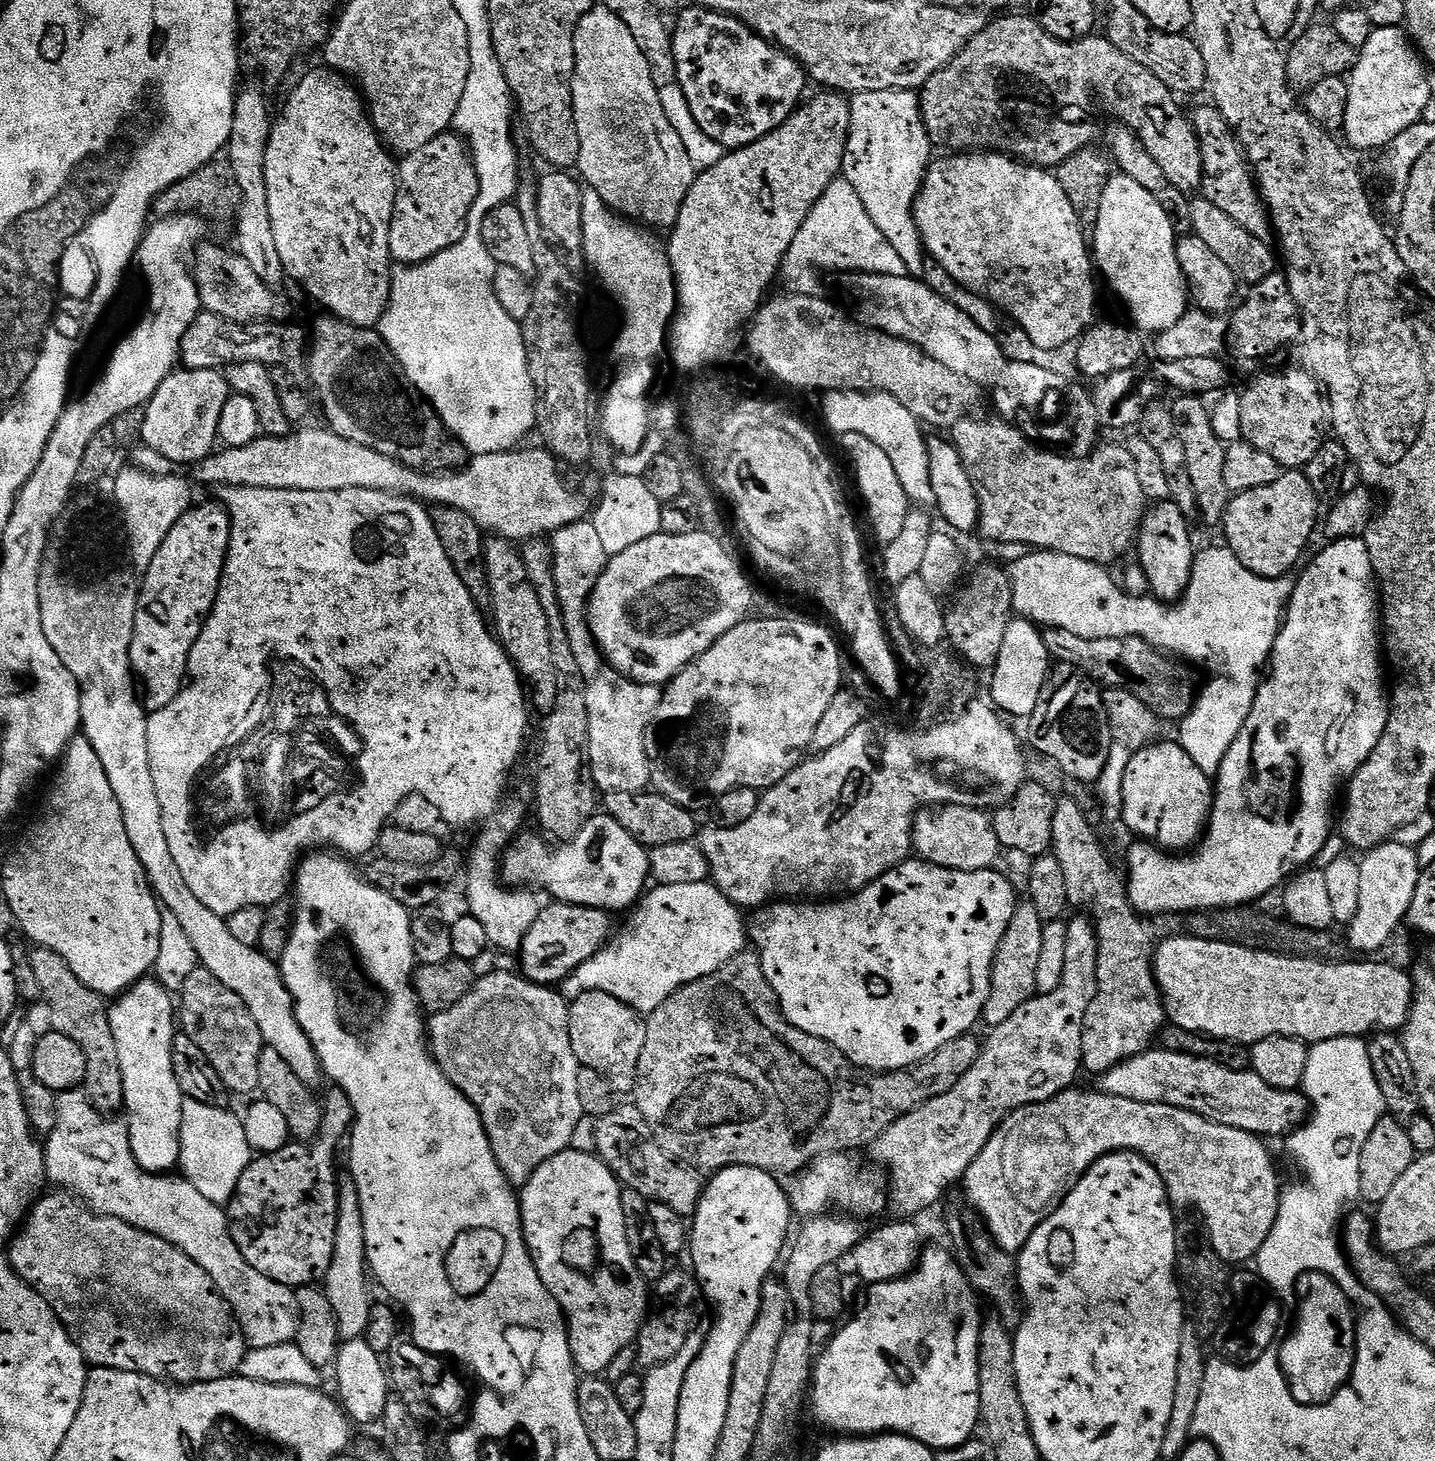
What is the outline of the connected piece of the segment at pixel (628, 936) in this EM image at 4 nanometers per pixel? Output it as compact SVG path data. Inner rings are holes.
M656 884L653 889L639 901L640 913L633 918L632 925L620 937L609 939L594 958L582 962L578 970L562 981L563 995L569 1001L587 992L601 992L626 1002L635 1012L651 1014L680 988L713 976L726 962L745 951L745 917L740 917L741 909L729 902L715 884Z

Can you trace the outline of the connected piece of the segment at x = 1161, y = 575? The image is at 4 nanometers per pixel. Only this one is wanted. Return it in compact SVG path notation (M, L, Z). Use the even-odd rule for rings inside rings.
M1156 502L1144 513L1144 521L1140 524L1140 534L1134 545L1135 555L1141 570L1146 574L1146 587L1155 599L1161 602L1176 602L1184 595L1190 582L1194 547L1192 548L1192 532L1188 529L1189 517L1182 514L1177 504Z

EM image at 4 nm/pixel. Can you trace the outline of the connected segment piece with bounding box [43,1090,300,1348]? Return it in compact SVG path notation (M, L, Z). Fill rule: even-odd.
M83 1091L61 1092L57 1095L56 1101L58 1102L58 1122L43 1145L49 1181L57 1189L71 1192L101 1216L113 1216L130 1226L146 1230L178 1246L178 1250L182 1250L194 1262L198 1262L198 1266L202 1266L202 1270L210 1274L221 1298L232 1307L232 1313L236 1315L236 1320L244 1332L244 1339L252 1348L293 1343L296 1339L296 1331L300 1329L300 1311L296 1305L295 1291L284 1284L266 1278L266 1274L258 1274L258 1270L254 1270L254 1266L250 1266L250 1262L242 1258L232 1232L228 1228L227 1211L221 1205L210 1202L210 1198L205 1198L200 1191L194 1190L194 1186L179 1175L157 1174L142 1170L142 1166L138 1166L134 1158L134 1150L130 1150L127 1123L123 1119L99 1112L88 1101Z

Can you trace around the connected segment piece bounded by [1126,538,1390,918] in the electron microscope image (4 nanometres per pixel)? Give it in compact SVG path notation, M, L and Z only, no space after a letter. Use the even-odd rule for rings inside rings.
M1357 538L1355 540L1334 540L1325 543L1325 548L1317 554L1312 560L1312 565L1305 570L1300 576L1300 581L1295 581L1292 590L1292 599L1288 601L1286 605L1286 615L1281 623L1280 632L1276 636L1276 644L1272 648L1272 655L1270 657L1270 669L1272 673L1267 673L1266 679L1261 683L1260 691L1256 694L1256 701L1254 706L1250 710L1250 714L1246 718L1246 722L1242 726L1242 730L1238 734L1238 738L1234 738L1234 746L1230 746L1230 750L1226 754L1226 758L1222 762L1220 771L1216 773L1214 777L1214 795L1212 798L1212 814L1208 818L1206 825L1206 831L1202 837L1202 841L1195 847L1195 850L1190 854L1188 858L1168 858L1167 853L1161 852L1159 849L1153 848L1146 842L1136 842L1136 845L1128 852L1128 876L1126 872L1126 887L1128 890L1128 897L1133 906L1136 907L1137 912L1140 913L1141 917L1149 918L1148 916L1164 916L1163 918L1172 918L1177 914L1187 914L1190 912L1211 912L1213 910L1219 910L1221 908L1238 908L1241 906L1252 906L1255 905L1255 900L1263 898L1267 892L1272 892L1280 883L1283 885L1289 878L1295 877L1301 870L1307 869L1308 864L1320 851L1324 848L1324 843L1328 840L1328 831L1332 828L1332 799L1336 796L1336 787L1347 785L1348 781L1351 780L1352 776L1363 764L1368 761L1370 754L1378 746L1378 742L1382 738L1382 734L1386 730L1388 725L1388 713L1390 711L1390 700L1386 695L1384 696L1384 672L1380 669L1380 656L1382 660L1382 608L1378 603L1378 588L1374 583L1374 573L1372 571L1372 563L1370 562L1370 554L1368 548L1365 546L1363 539Z

